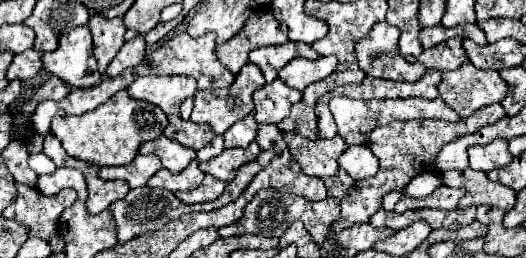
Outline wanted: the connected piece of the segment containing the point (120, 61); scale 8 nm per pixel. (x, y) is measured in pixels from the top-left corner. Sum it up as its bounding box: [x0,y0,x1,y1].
[106,35,146,77]

